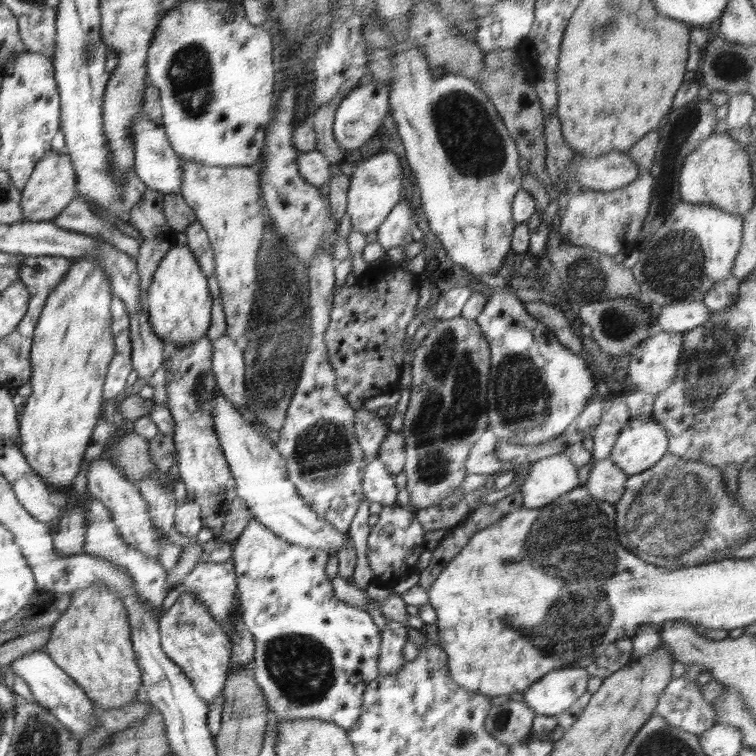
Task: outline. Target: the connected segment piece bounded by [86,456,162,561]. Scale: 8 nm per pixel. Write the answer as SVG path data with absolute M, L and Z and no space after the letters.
M101 456L94 460L89 467L87 477L88 494L96 500L100 500L112 516L119 536L132 548L138 548L150 558L158 561L160 556L159 532L155 530L151 516L149 515L149 506L140 491L134 483L131 483L120 470L116 469L109 461L103 460Z

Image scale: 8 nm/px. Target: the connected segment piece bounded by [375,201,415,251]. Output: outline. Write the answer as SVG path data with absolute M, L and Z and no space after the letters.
M406 201L398 202L375 232L378 244L387 251L404 244L404 237L415 225L412 216L412 206Z

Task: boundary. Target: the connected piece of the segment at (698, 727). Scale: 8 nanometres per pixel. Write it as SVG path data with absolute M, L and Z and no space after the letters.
M683 678L672 679L660 695L654 713L668 721L668 726L680 727L682 730L699 735L715 725L716 709L704 700L700 688Z

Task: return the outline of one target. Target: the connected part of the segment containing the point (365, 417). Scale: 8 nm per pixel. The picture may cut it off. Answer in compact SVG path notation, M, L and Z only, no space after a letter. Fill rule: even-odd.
M356 411L353 430L356 441L360 442L360 448L363 450L366 461L369 463L376 460L380 443L384 442L384 438L390 432L386 424L382 423L382 418L380 419L376 412Z

